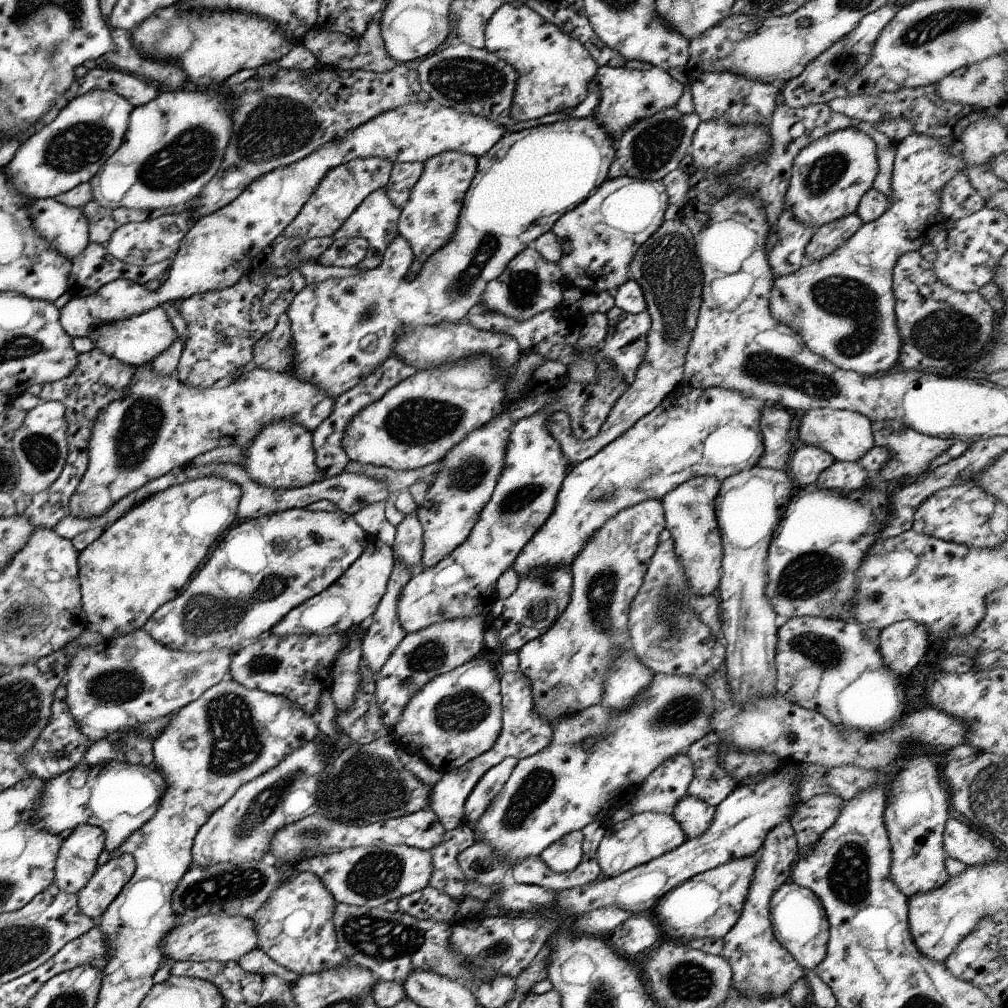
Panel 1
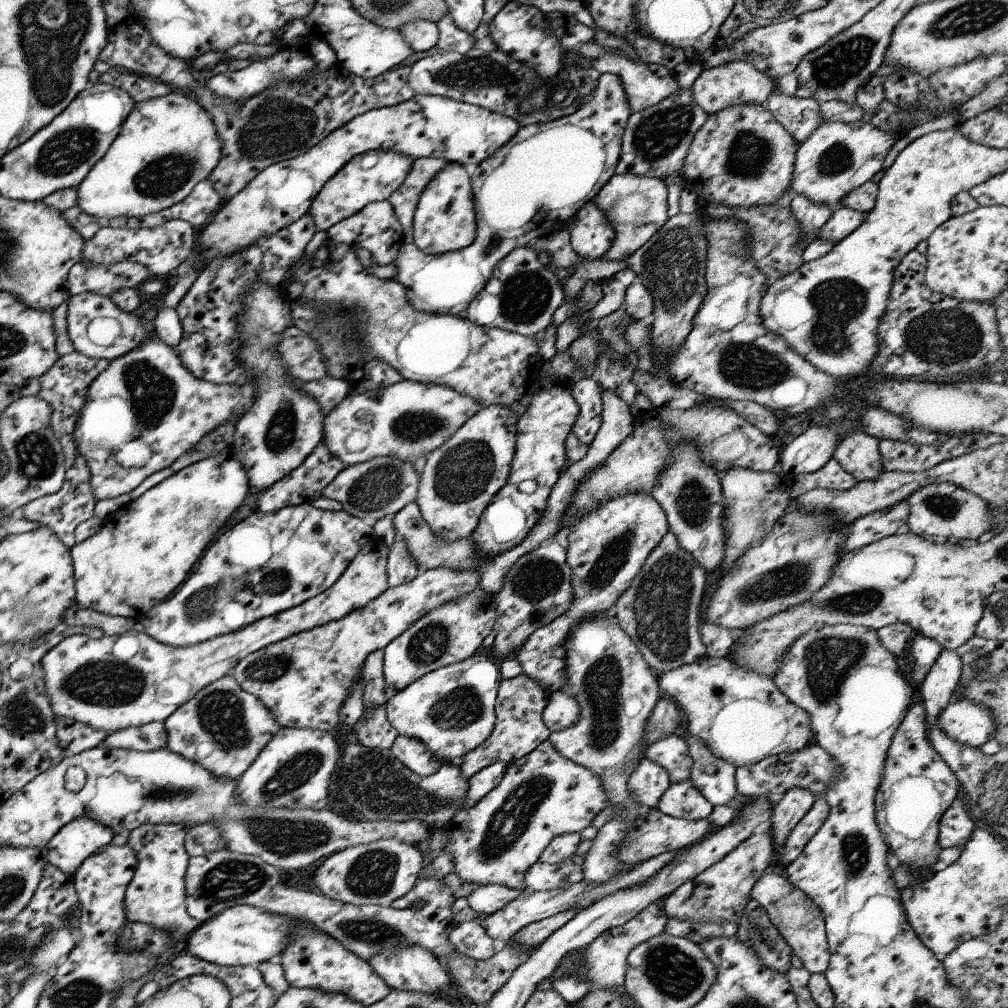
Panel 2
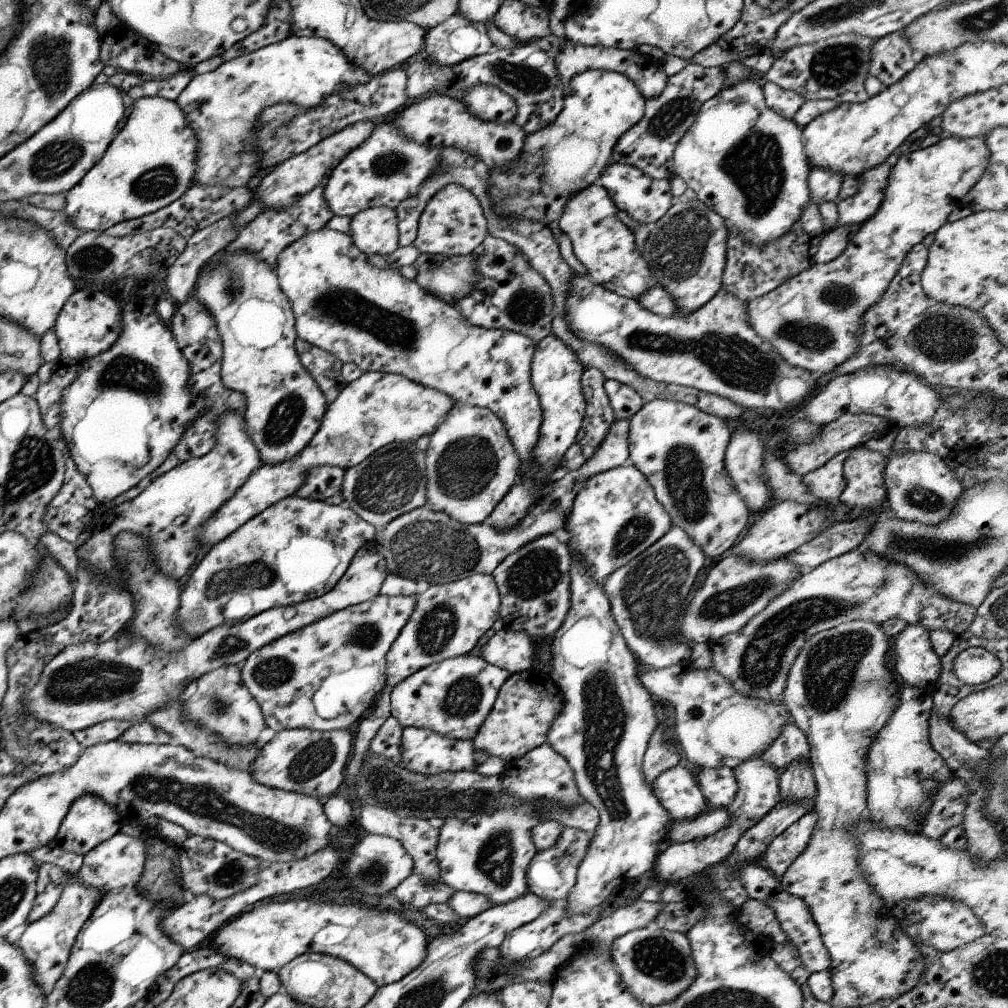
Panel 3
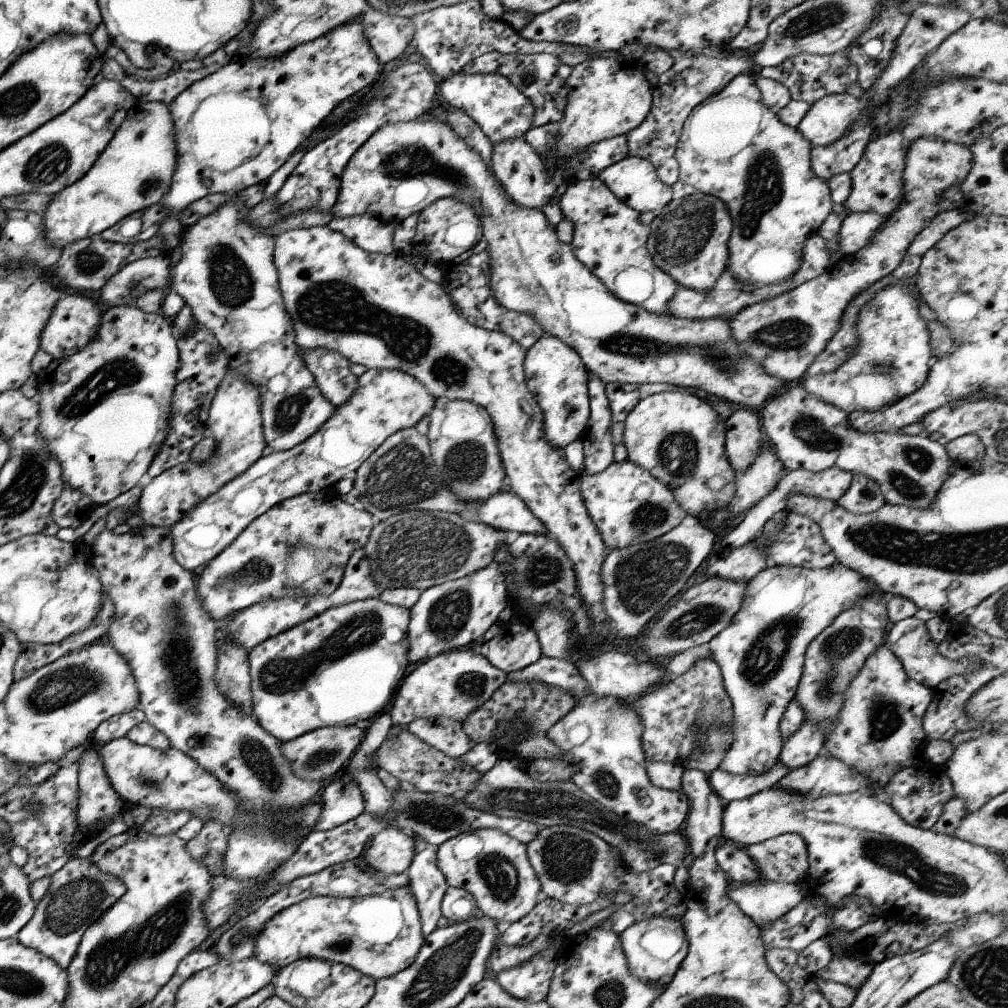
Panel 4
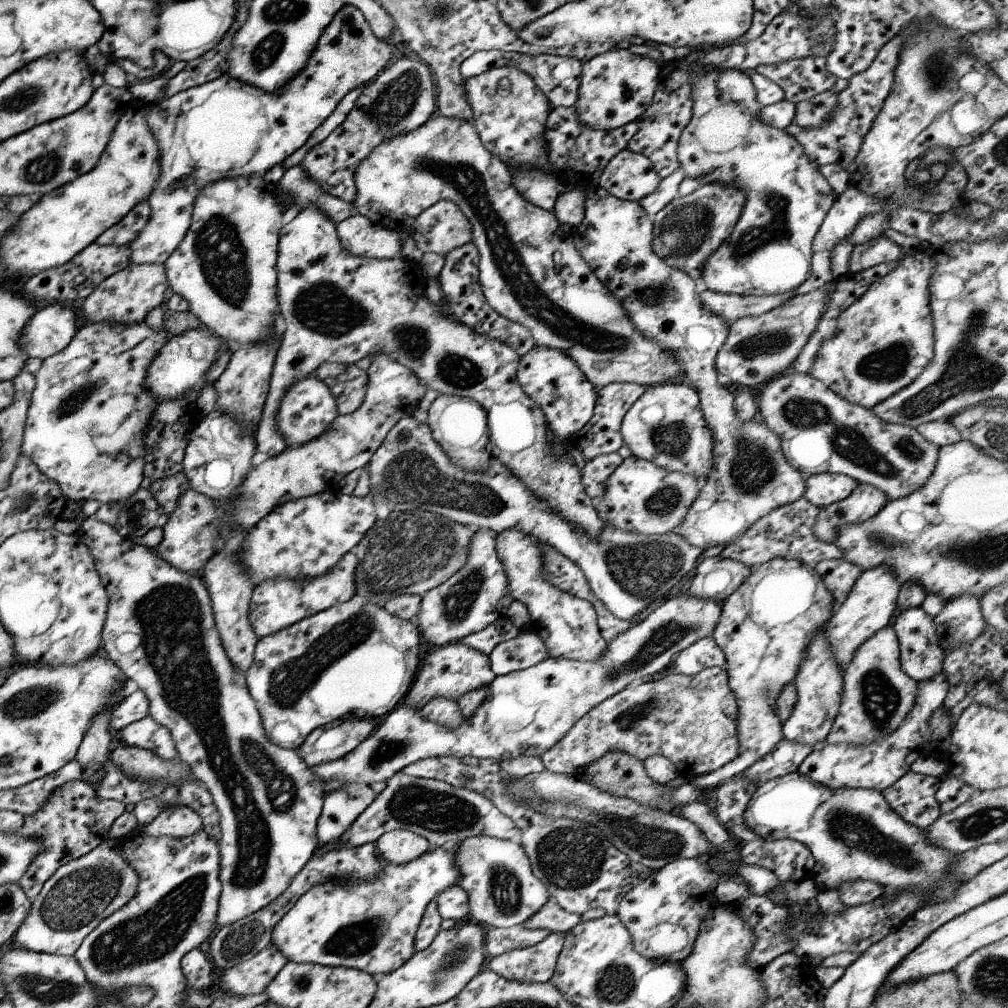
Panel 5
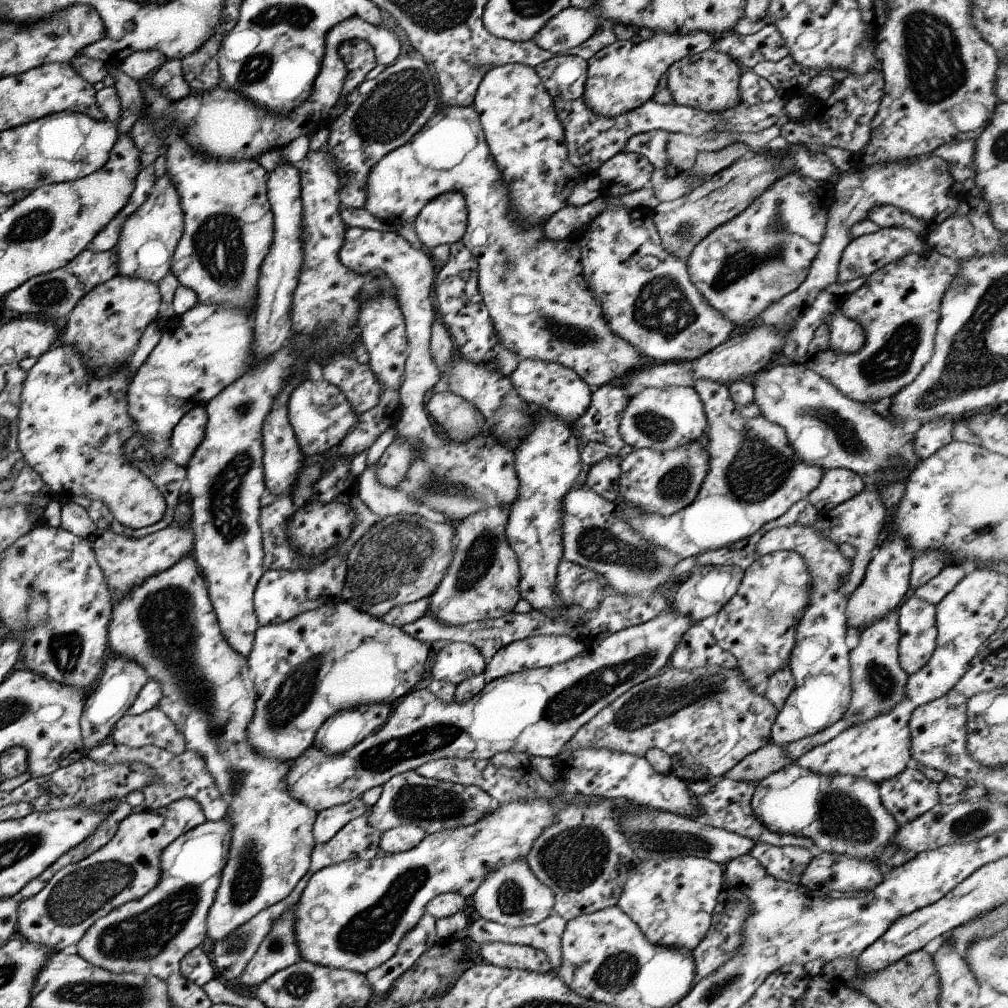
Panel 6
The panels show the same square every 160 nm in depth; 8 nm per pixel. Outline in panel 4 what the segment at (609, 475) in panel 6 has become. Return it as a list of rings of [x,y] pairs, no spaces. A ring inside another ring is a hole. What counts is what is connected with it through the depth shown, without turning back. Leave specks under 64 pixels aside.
[[[587,372],[590,414],[587,429],[580,439],[583,452],[581,472],[587,476],[605,471],[605,468],[614,462],[610,435],[611,413],[604,393],[604,384],[595,374]]]

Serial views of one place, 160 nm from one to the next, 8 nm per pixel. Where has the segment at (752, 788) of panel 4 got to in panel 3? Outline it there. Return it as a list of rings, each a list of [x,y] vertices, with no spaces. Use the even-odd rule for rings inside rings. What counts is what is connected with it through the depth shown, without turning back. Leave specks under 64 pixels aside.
[[[727,767],[700,768],[695,778],[701,794],[712,808],[726,807],[738,789],[732,769]]]

